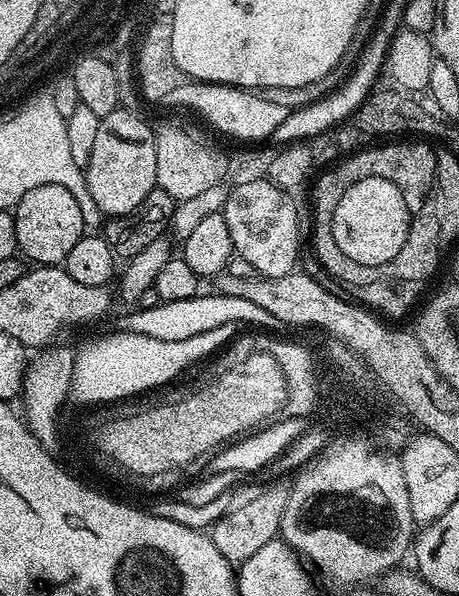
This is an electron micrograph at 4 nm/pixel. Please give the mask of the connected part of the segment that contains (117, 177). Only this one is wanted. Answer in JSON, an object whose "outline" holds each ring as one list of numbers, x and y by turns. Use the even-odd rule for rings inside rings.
{"outline":[[117,110,100,117,100,125,98,126,98,139,94,141,94,154,90,154,90,162,88,167,83,169,84,181,90,190,90,198,94,198,94,202,100,207,101,213,108,218,123,218,128,216,144,201,150,194,150,190,156,187,156,163,154,162,154,142,156,141,156,133,153,125,148,125,140,116,135,116,132,112,124,112,125,110]]}

